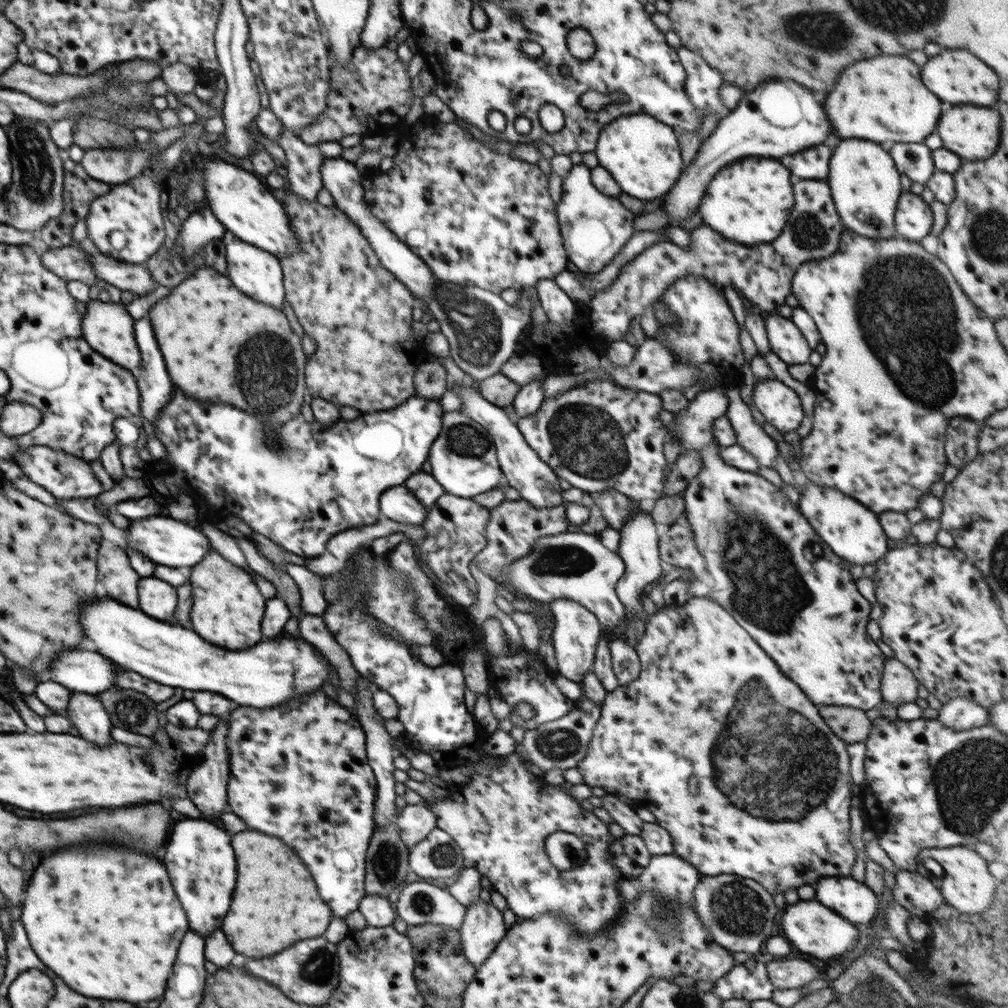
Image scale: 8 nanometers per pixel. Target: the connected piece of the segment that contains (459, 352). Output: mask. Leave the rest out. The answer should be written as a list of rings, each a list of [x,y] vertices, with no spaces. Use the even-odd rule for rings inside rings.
[[[341,156],[324,159],[321,164],[321,179],[323,187],[333,196],[334,205],[342,209],[350,220],[354,220],[364,238],[368,239],[382,267],[386,267],[396,280],[400,280],[410,290],[417,305],[421,300],[427,302],[433,318],[440,323],[441,334],[447,342],[447,354],[454,363],[471,376],[476,384],[500,373],[501,367],[520,351],[517,338],[521,336],[523,327],[531,324],[532,307],[540,302],[536,286],[521,290],[519,305],[512,306],[492,292],[477,287],[443,283],[436,279],[418,255],[412,253],[406,244],[400,243],[394,233],[390,233],[384,222],[378,221],[371,214],[364,200],[361,174],[353,162]]]

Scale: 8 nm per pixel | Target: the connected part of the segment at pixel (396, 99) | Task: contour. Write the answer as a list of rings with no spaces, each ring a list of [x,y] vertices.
[[[361,42],[347,65],[341,65],[329,46],[330,90],[326,110],[300,132],[306,144],[339,142],[345,136],[361,136],[392,133],[403,127],[403,120],[414,100],[408,75],[408,64],[398,58],[395,50],[386,45],[377,49],[366,48]]]

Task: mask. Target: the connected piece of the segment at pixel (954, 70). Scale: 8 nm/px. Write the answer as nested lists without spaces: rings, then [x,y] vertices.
[[[944,50],[942,54],[930,58],[922,66],[922,82],[930,92],[934,92],[940,100],[950,104],[978,104],[978,106],[992,106],[998,98],[998,76],[994,70],[986,68],[982,60],[966,50]]]

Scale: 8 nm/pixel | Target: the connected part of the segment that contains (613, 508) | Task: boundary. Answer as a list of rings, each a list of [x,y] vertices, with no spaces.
[[[617,490],[591,493],[591,497],[605,516],[606,522],[618,531],[636,511],[640,510],[638,502],[620,493]]]

